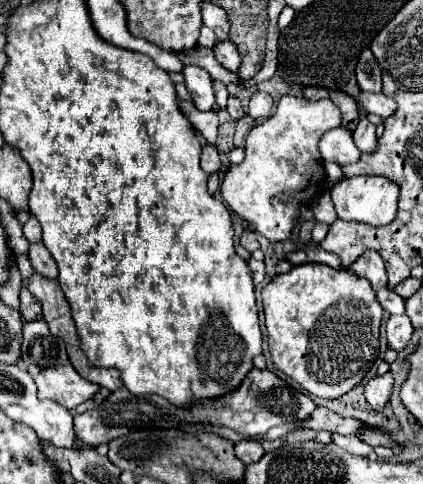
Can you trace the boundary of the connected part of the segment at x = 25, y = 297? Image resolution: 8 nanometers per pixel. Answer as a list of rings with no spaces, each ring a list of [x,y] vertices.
[[[22,288],[20,292],[20,314],[24,320],[40,320],[42,318],[42,308],[40,308],[40,302],[26,290]]]

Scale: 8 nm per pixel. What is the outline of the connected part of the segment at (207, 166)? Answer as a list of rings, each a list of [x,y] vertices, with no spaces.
[[[204,144],[202,146],[202,170],[206,174],[212,174],[216,170],[220,170],[220,156],[214,144]]]

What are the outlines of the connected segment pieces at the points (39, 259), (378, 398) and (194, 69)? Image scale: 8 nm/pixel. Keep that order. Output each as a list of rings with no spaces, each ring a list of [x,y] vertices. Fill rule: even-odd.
[[[30,244],[30,250],[28,250],[28,258],[34,266],[34,270],[46,278],[56,278],[58,276],[58,268],[56,268],[56,262],[52,260],[52,254],[44,248],[44,244]]]
[[[390,372],[382,374],[382,376],[374,376],[366,388],[364,388],[364,396],[368,400],[368,404],[374,408],[374,410],[382,410],[390,398],[390,392],[392,392],[392,384],[394,384],[394,378]]]
[[[184,66],[182,72],[184,86],[190,92],[194,106],[202,112],[208,112],[214,108],[214,90],[212,90],[212,78],[210,74],[200,66]]]

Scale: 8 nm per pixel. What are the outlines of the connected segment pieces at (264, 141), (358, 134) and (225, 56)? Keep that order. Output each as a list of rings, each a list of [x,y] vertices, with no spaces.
[[[282,96],[276,112],[248,132],[246,158],[224,172],[220,186],[222,200],[238,218],[248,222],[252,230],[260,232],[270,242],[288,240],[300,204],[310,206],[312,200],[326,190],[318,140],[324,132],[336,126],[340,126],[340,112],[332,100],[326,98],[314,102],[296,96]]]
[[[364,116],[360,118],[356,130],[354,130],[354,144],[360,148],[360,152],[374,152],[378,146],[376,126],[370,124]]]
[[[218,40],[212,48],[214,52],[214,58],[224,66],[228,68],[230,72],[236,72],[240,68],[240,54],[236,50],[236,46],[230,42],[230,40]]]

